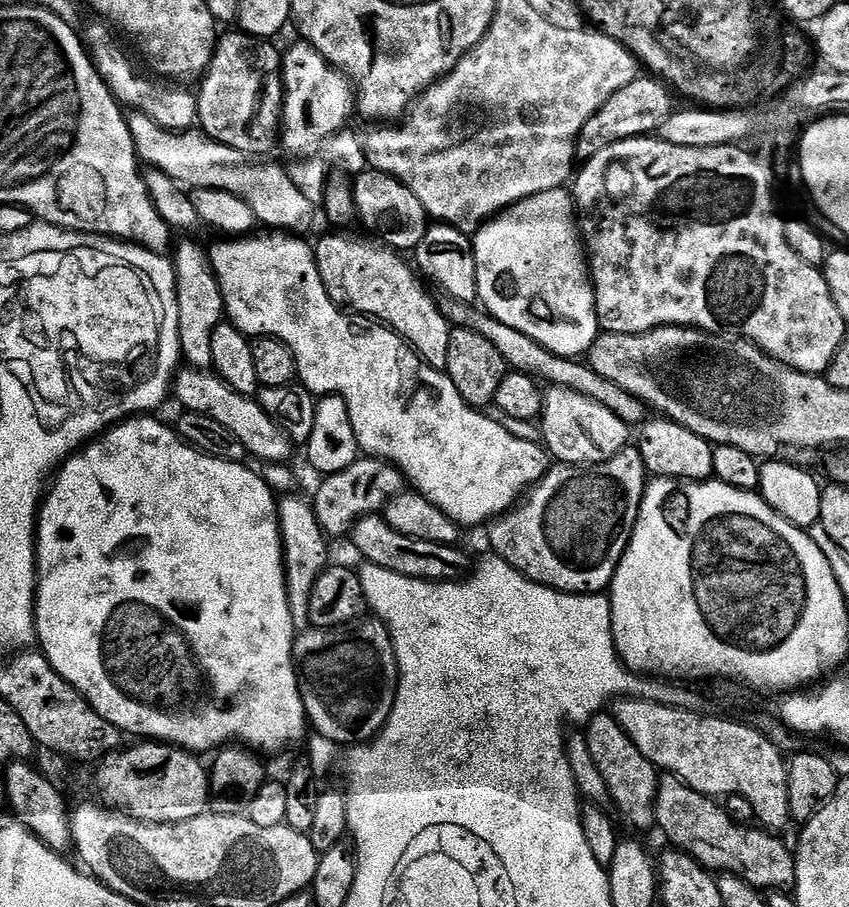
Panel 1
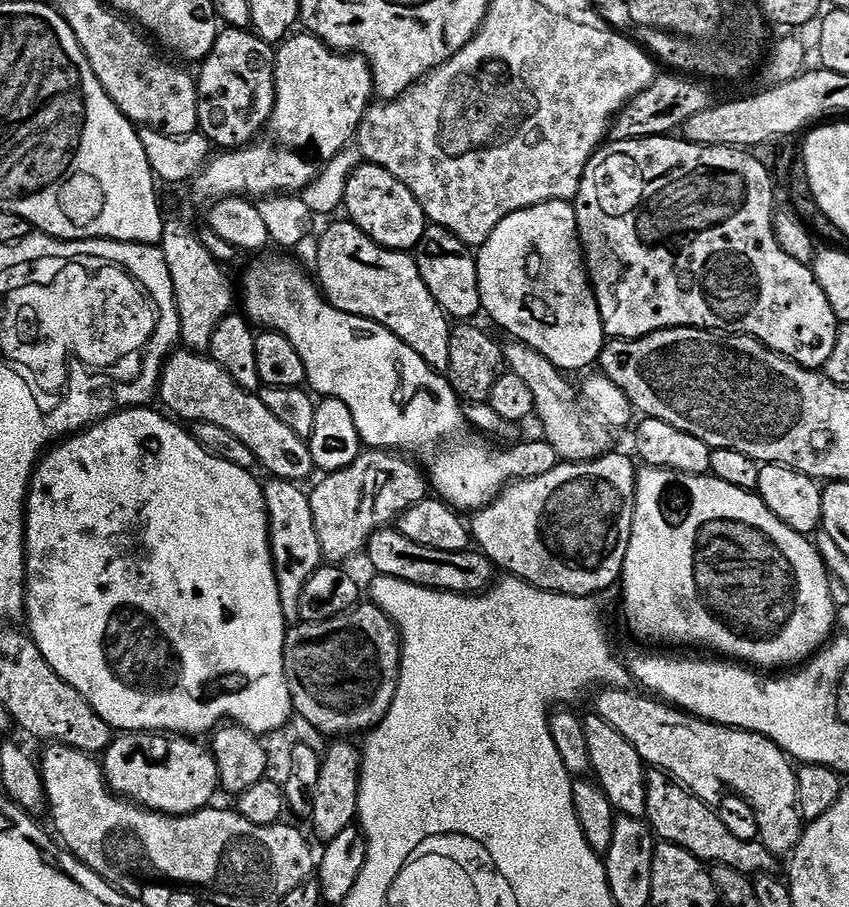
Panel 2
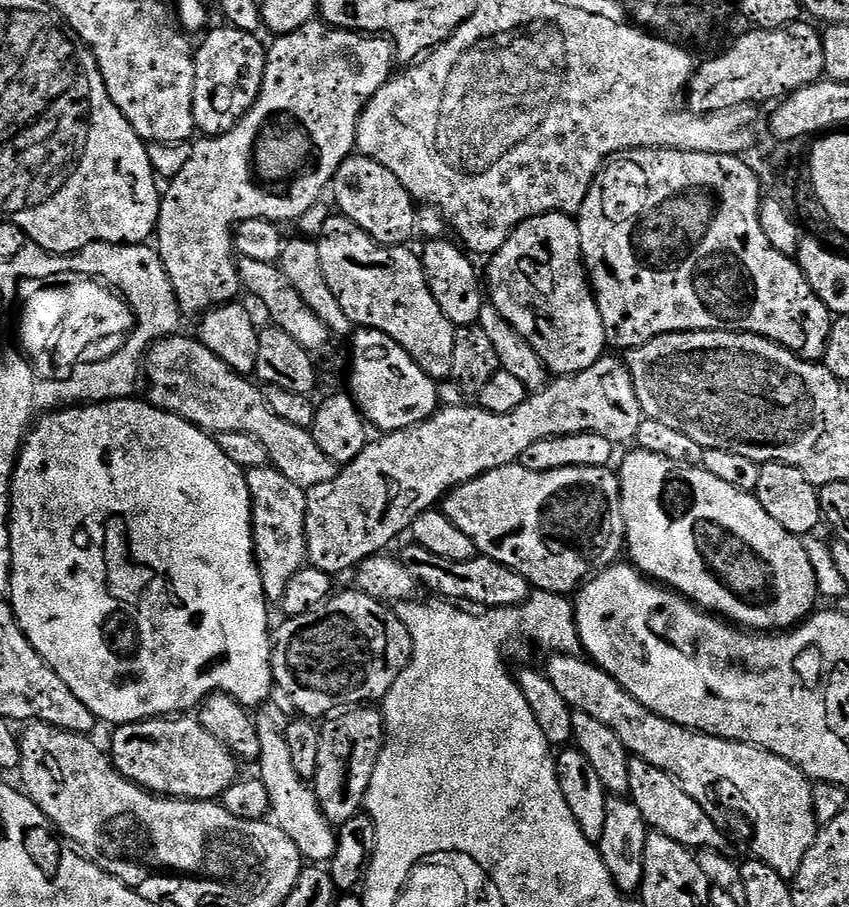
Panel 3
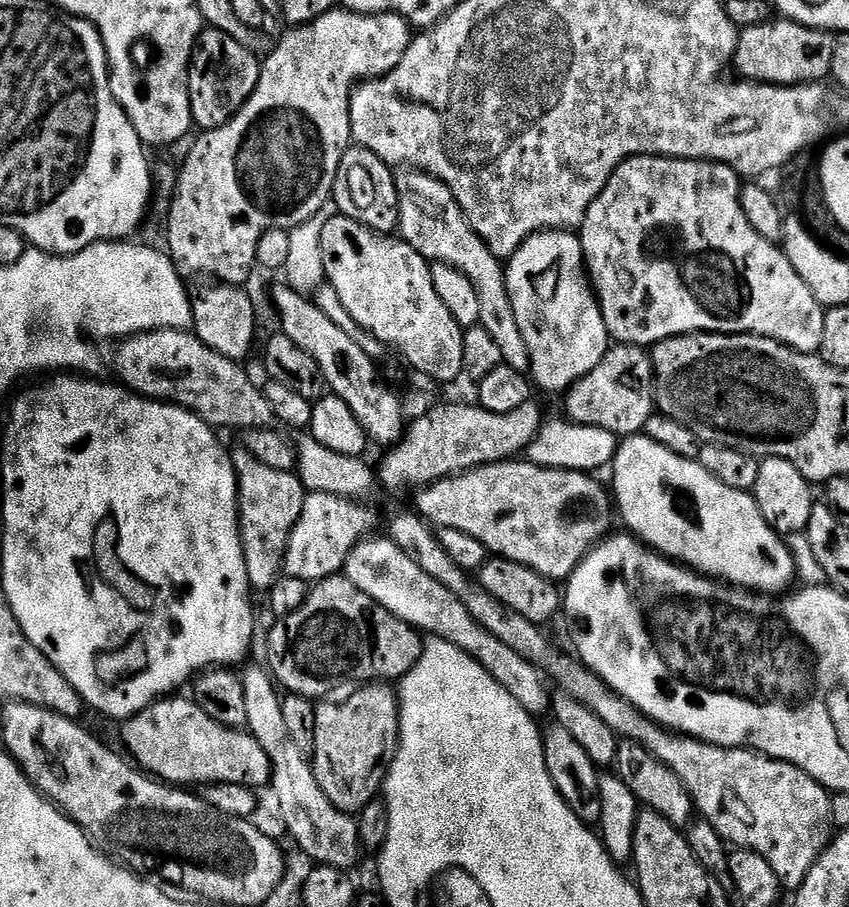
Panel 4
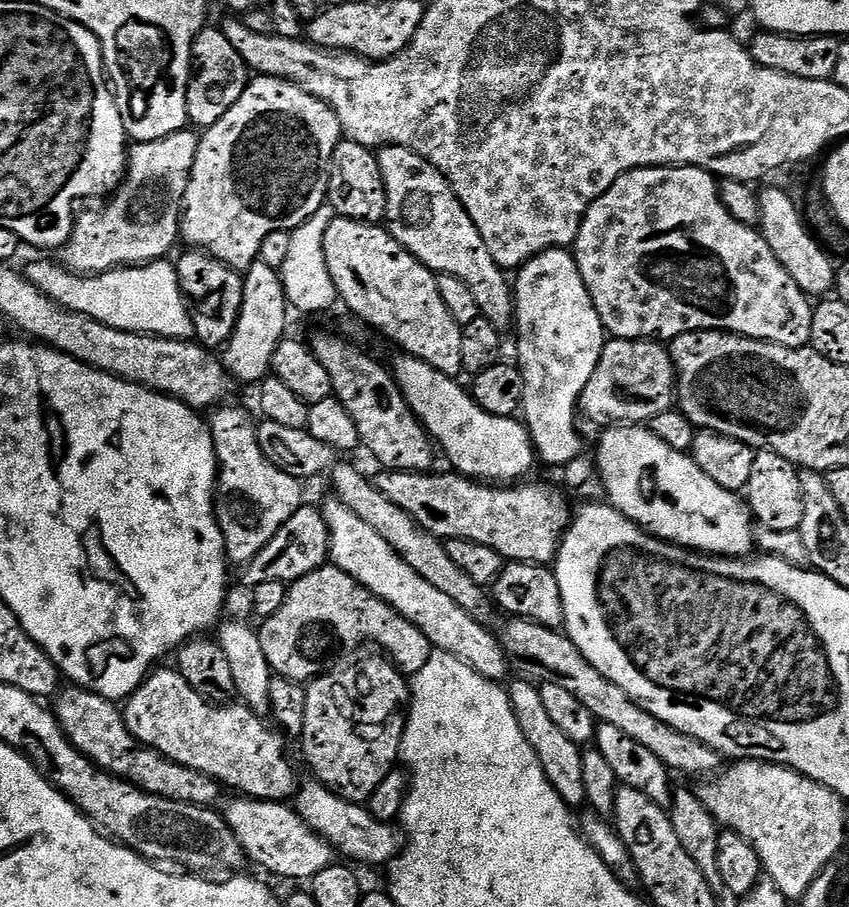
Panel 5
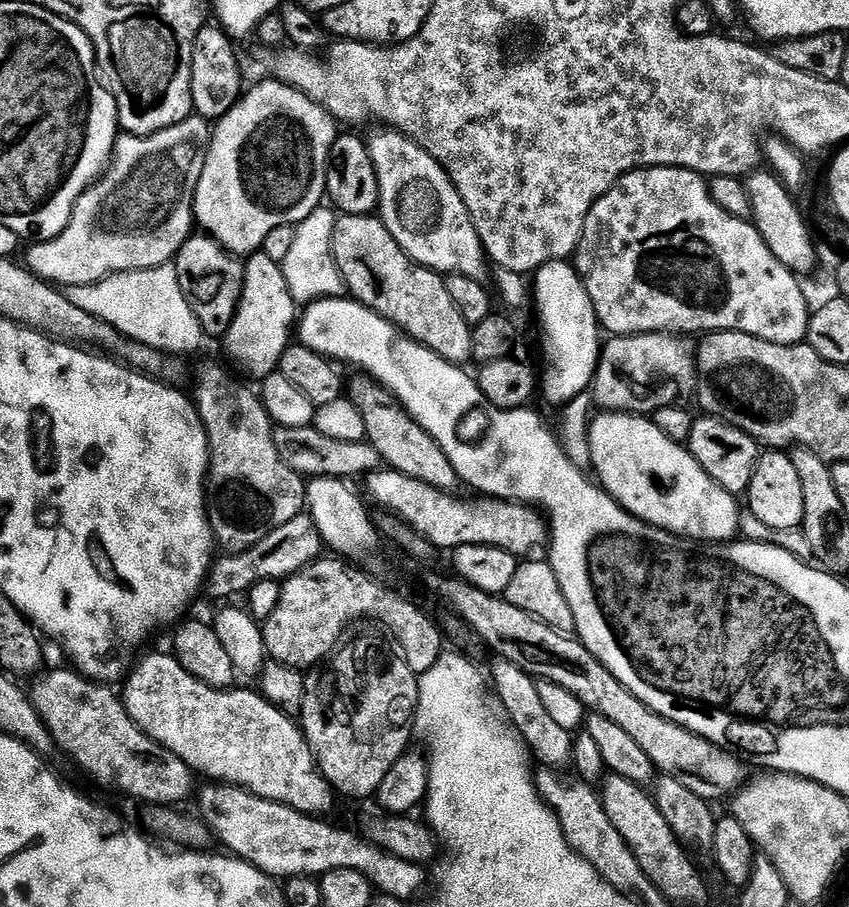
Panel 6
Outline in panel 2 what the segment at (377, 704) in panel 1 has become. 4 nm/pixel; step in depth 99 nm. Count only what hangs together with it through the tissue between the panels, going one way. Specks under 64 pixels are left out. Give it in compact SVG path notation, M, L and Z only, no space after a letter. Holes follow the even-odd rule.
M361 602L349 612L322 622L293 624L284 638L284 673L295 715L301 716L309 729L321 734L367 733L380 723L390 710L390 702L394 702L396 679L400 676L400 634L392 619L371 602Z

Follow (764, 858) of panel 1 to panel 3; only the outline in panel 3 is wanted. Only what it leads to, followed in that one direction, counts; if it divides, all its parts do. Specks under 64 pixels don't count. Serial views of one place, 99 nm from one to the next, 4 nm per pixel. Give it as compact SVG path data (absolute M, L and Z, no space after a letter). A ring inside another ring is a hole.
M630 759L630 790L628 796L642 810L642 818L646 818L649 829L666 834L666 838L674 838L682 847L689 850L701 848L727 849L728 840L724 837L721 825L668 772L658 770L658 766L650 766L645 760Z

